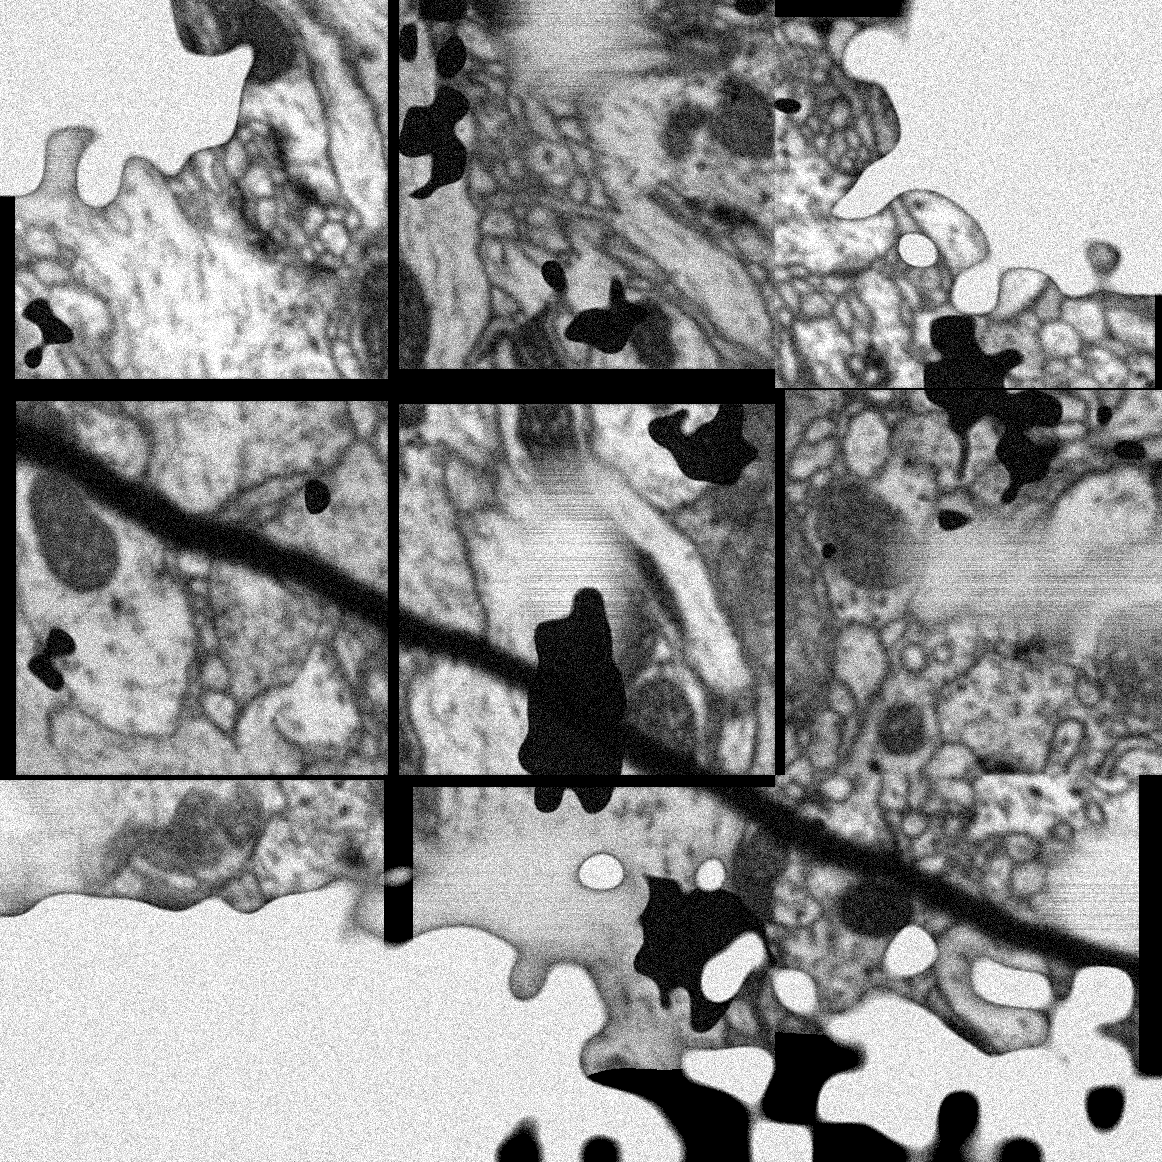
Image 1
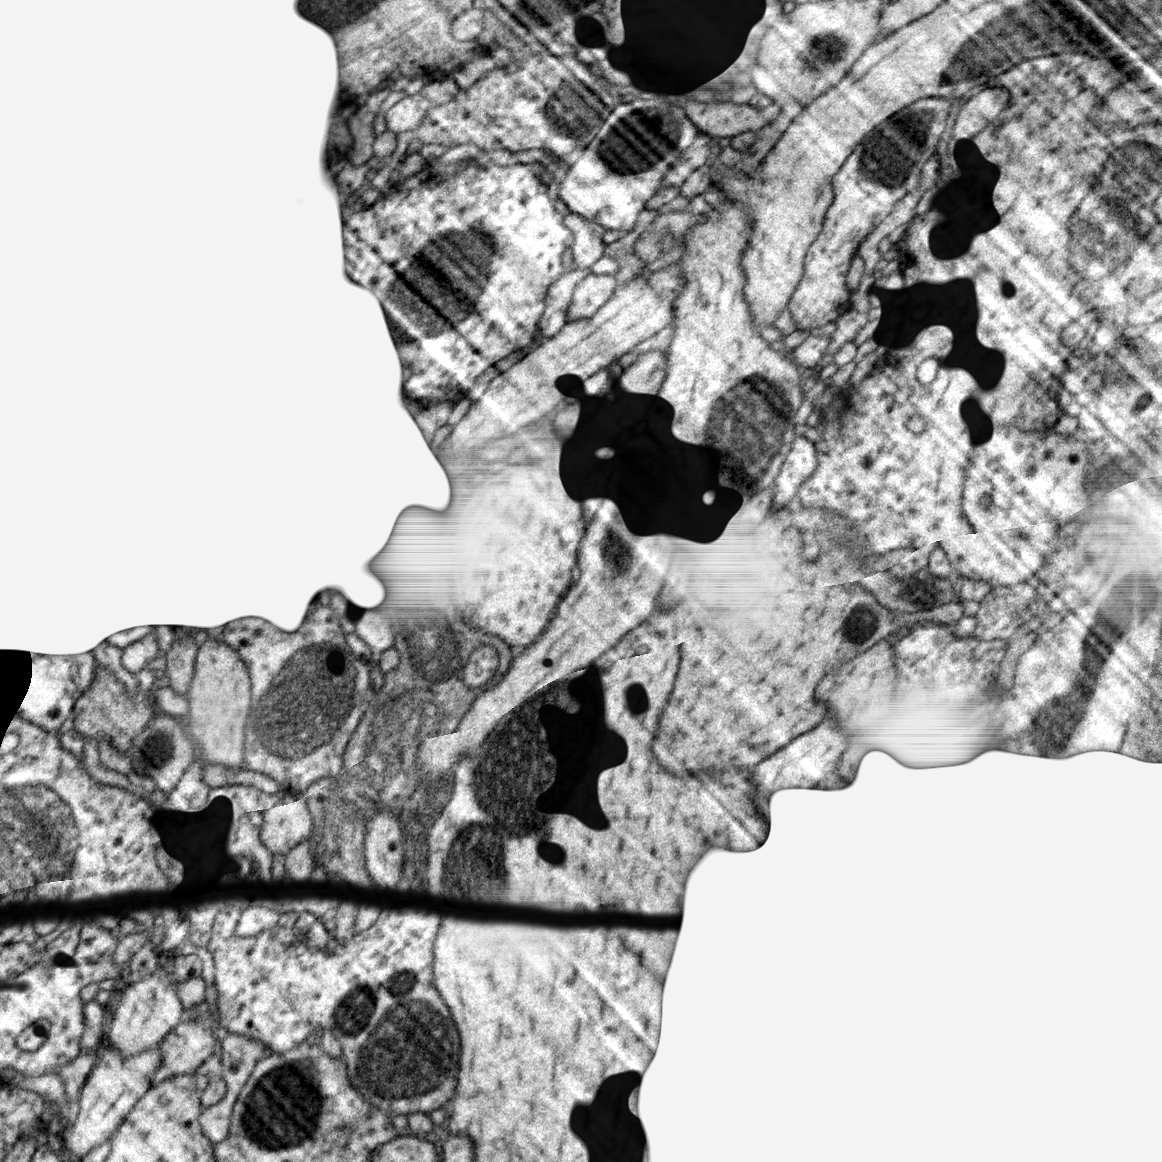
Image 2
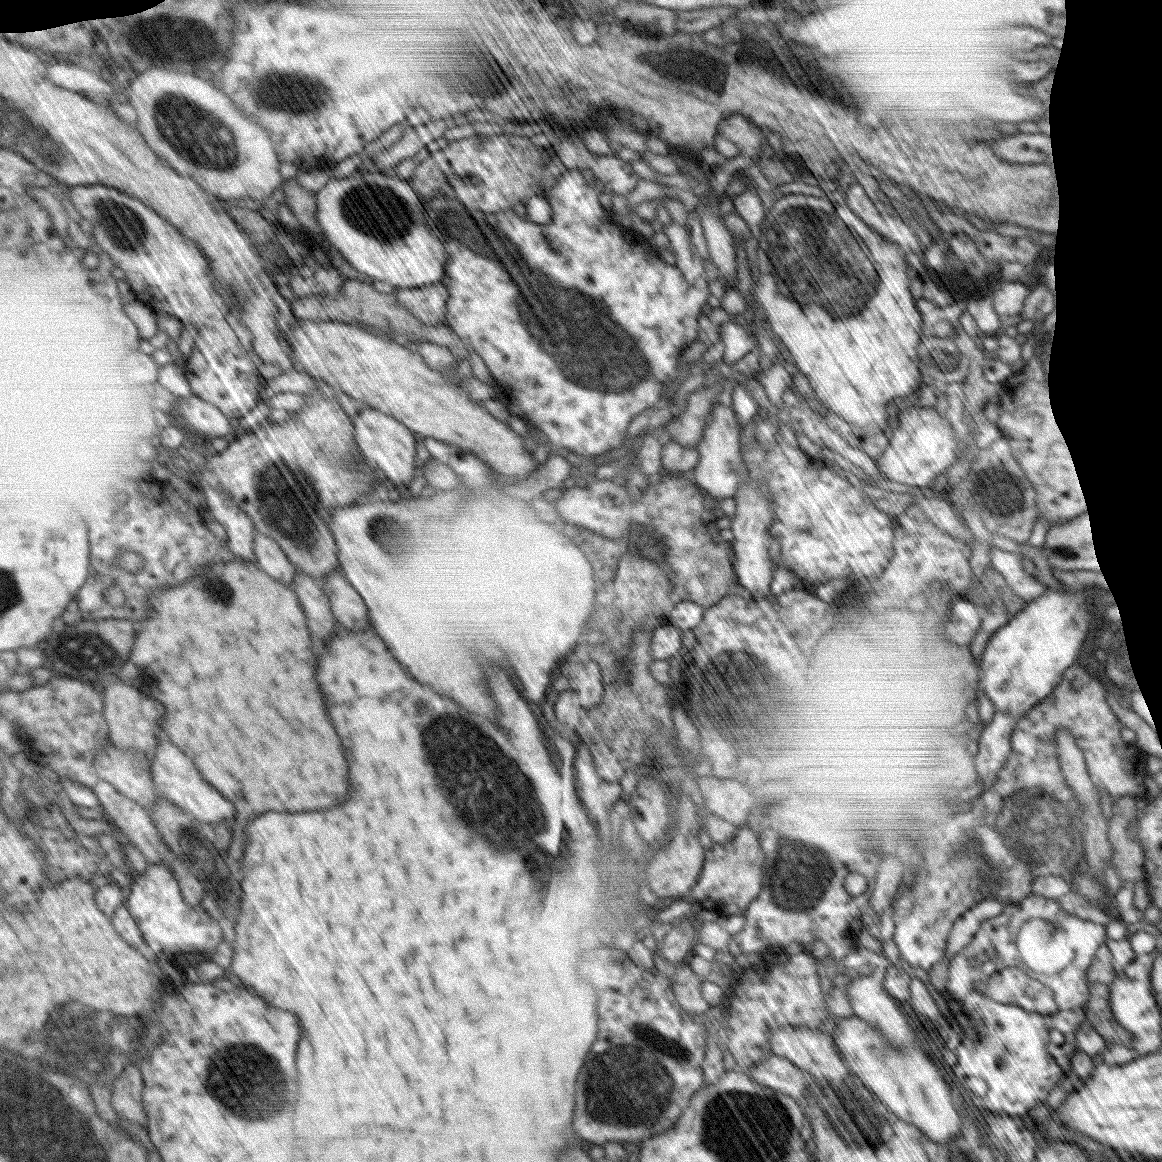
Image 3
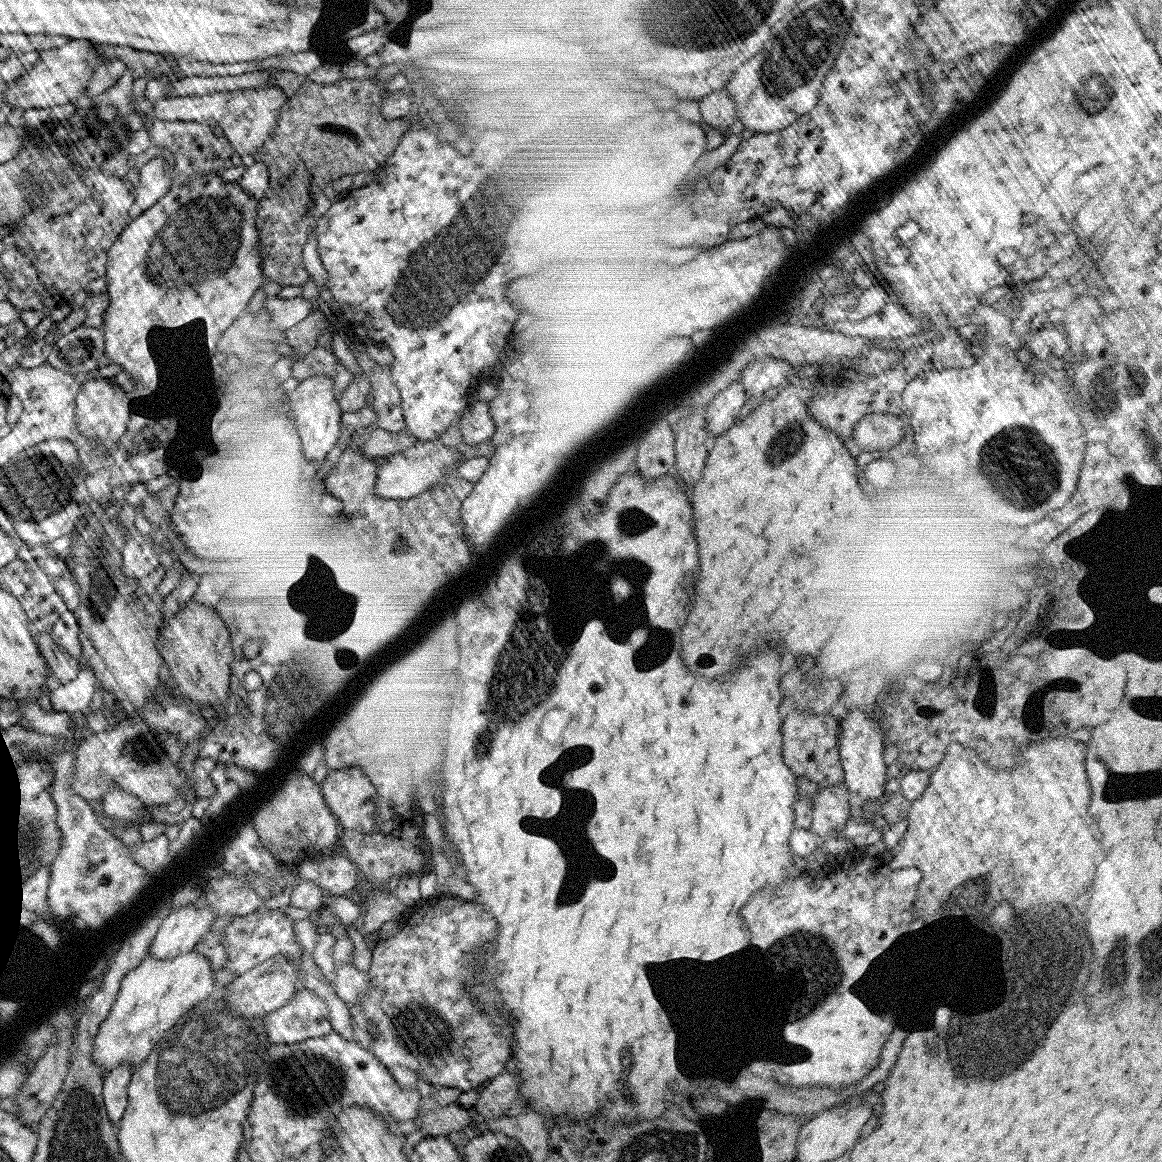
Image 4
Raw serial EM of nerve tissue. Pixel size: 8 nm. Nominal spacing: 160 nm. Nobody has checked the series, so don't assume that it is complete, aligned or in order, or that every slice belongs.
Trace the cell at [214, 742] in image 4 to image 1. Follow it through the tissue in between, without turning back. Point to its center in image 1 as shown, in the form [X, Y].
[870, 536]

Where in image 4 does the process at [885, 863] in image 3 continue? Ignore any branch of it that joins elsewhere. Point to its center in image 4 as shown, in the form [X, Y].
[154, 858]

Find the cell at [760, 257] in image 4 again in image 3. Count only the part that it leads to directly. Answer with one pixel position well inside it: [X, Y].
[388, 377]

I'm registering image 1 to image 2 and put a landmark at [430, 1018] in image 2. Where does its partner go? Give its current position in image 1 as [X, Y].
[753, 840]

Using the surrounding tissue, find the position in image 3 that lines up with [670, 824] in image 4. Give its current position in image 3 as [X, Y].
[353, 923]

